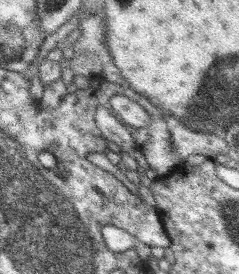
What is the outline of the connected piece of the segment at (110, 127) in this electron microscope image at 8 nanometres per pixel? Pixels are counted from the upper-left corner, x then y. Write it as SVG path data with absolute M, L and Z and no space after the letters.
M98 106L94 119L100 135L104 139L116 143L118 147L121 147L122 151L127 152L137 161L138 166L143 167L145 170L151 168L140 149L138 149L138 146L136 146L130 129L111 113L109 107L106 109L105 107Z

